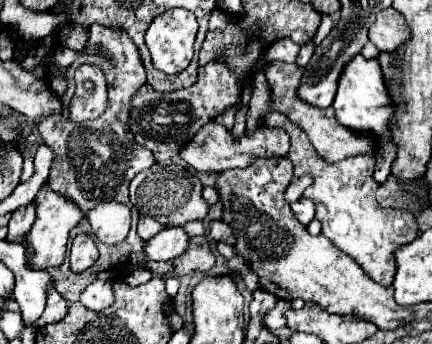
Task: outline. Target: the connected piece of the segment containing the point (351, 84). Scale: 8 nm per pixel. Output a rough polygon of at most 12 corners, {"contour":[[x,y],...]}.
{"contour":[[356,54],[340,72],[332,108],[350,130],[376,134],[374,180],[396,146],[390,98],[376,58]]}

